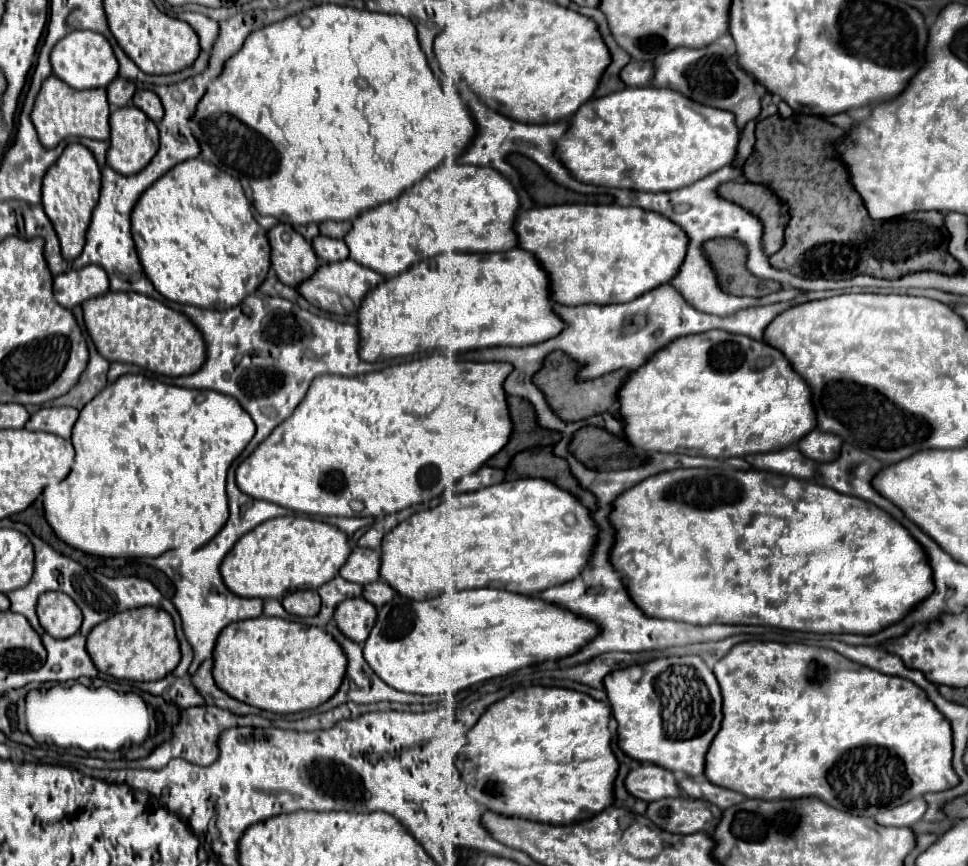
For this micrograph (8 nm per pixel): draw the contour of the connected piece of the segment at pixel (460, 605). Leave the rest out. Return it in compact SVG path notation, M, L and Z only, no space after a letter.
M495 588L463 590L423 602L395 596L379 610L371 636L365 642L363 656L373 668L373 672L395 690L413 694L453 696L477 682L505 676L539 662L573 656L591 640L595 640L599 632L599 624L579 614L573 614L571 610L567 612L567 608L559 604L549 604L537 596L523 596Z

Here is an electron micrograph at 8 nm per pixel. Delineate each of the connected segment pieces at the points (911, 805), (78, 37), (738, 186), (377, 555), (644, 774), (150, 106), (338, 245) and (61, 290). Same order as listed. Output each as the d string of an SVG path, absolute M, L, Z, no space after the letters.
M915 798L899 808L881 812L879 816L875 816L875 820L883 826L913 826L923 818L925 812L927 812L927 802L923 798Z
M75 30L67 34L63 40L59 40L51 52L51 64L53 64L53 74L77 90L107 88L107 84L111 84L119 74L119 62L115 58L109 40L89 30Z
M725 182L719 186L719 194L735 204L747 208L763 220L765 234L763 246L769 256L779 252L785 244L785 228L789 224L789 206L769 186L753 182Z
M353 546L353 552L345 566L339 570L339 576L343 576L349 582L357 582L361 586L377 582L379 580L379 562L381 562L381 552L371 550L371 548L359 548Z
M641 764L633 768L625 780L627 790L645 800L645 802L655 802L663 798L679 798L681 788L673 776L673 772L655 766L655 764Z
M139 90L135 94L135 106L141 108L155 124L159 124L163 120L163 104L159 100L159 96L151 90Z
M317 236L313 242L315 254L321 262L341 262L349 258L349 248L343 240L327 238L327 236Z
M87 266L81 270L71 270L63 276L55 276L55 300L63 308L79 306L91 298L109 292L109 278L103 268Z

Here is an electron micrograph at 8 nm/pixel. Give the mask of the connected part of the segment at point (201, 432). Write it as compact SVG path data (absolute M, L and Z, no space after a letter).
M125 374L79 412L71 438L77 460L63 482L43 490L45 518L63 542L95 556L155 558L175 548L199 550L227 524L227 470L255 430L251 416L233 396L179 388L143 374Z

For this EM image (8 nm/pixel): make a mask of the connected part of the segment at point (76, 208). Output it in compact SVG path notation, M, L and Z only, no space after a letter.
M69 144L59 162L47 170L47 176L43 178L43 208L53 222L63 256L65 258L77 258L83 252L85 246L85 234L91 224L93 210L99 202L101 192L101 168L93 156L93 152L83 144Z

